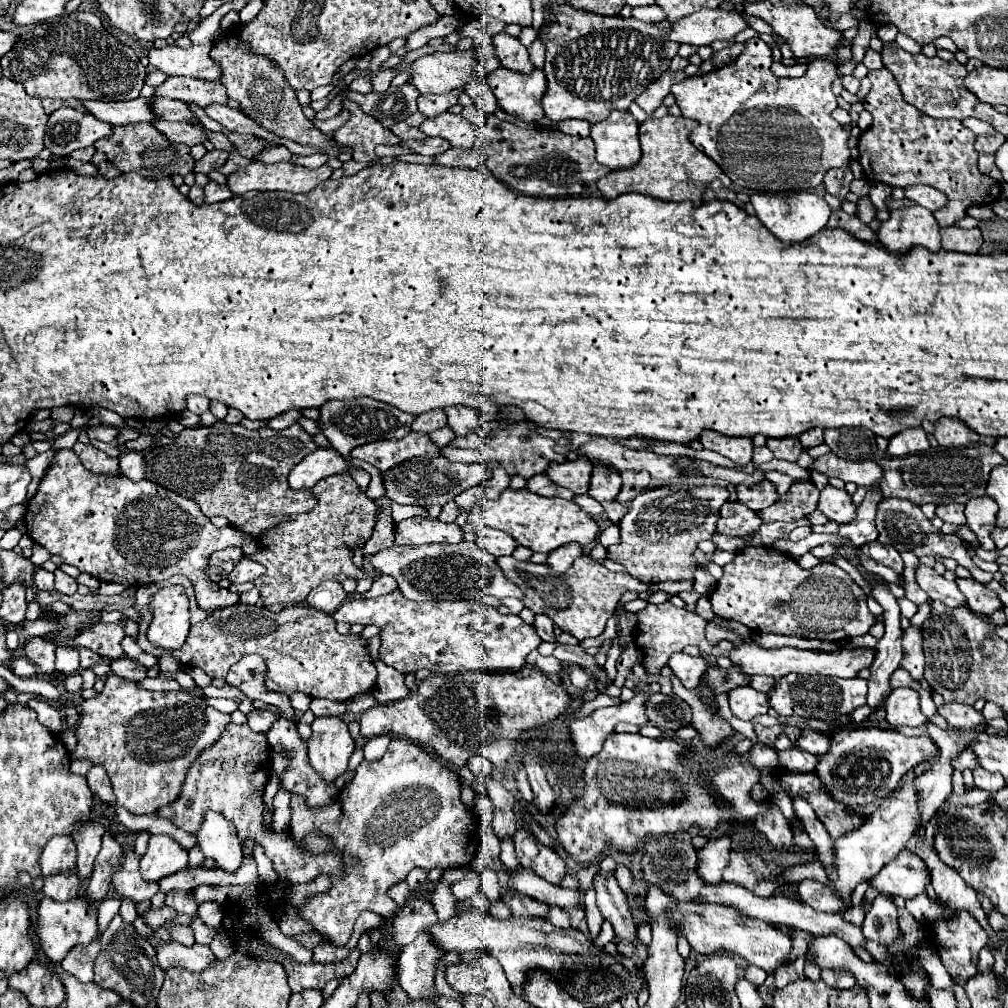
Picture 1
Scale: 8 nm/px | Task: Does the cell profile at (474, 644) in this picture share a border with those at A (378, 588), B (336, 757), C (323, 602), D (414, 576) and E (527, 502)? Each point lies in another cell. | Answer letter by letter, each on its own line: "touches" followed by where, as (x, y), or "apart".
A: touches (379, 595)
B: apart
C: touches (341, 605)
D: touches (432, 599)
E: apart

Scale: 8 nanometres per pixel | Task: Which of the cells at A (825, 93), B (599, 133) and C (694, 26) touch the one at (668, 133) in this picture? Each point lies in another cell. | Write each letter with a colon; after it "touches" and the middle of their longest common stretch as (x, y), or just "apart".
A: touches (703, 151)
B: touches (640, 156)
C: apart

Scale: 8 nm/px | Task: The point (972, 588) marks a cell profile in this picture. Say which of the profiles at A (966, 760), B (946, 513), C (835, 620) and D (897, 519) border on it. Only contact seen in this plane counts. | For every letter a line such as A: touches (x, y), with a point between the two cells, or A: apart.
A: apart
B: apart
C: apart
D: touches (978, 581)

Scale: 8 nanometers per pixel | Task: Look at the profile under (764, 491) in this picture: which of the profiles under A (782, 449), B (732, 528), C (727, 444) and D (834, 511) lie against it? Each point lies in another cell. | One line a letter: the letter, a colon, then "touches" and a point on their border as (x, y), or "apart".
A: apart
B: touches (746, 506)
C: apart
D: apart

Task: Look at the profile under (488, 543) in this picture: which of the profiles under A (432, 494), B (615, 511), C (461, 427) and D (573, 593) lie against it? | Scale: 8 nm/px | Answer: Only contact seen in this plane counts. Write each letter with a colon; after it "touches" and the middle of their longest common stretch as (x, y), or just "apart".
A: apart
B: apart
C: apart
D: touches (503, 555)

